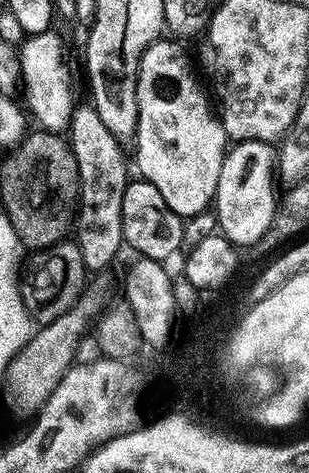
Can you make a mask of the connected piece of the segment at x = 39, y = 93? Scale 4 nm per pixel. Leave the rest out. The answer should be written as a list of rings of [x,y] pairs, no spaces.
[[[56,31],[40,32],[34,36],[26,35],[19,45],[21,53],[20,87],[25,88],[24,107],[28,115],[38,120],[40,127],[48,132],[64,133],[73,117],[73,80],[69,77],[69,68],[65,65],[65,56],[61,53],[61,40]]]

